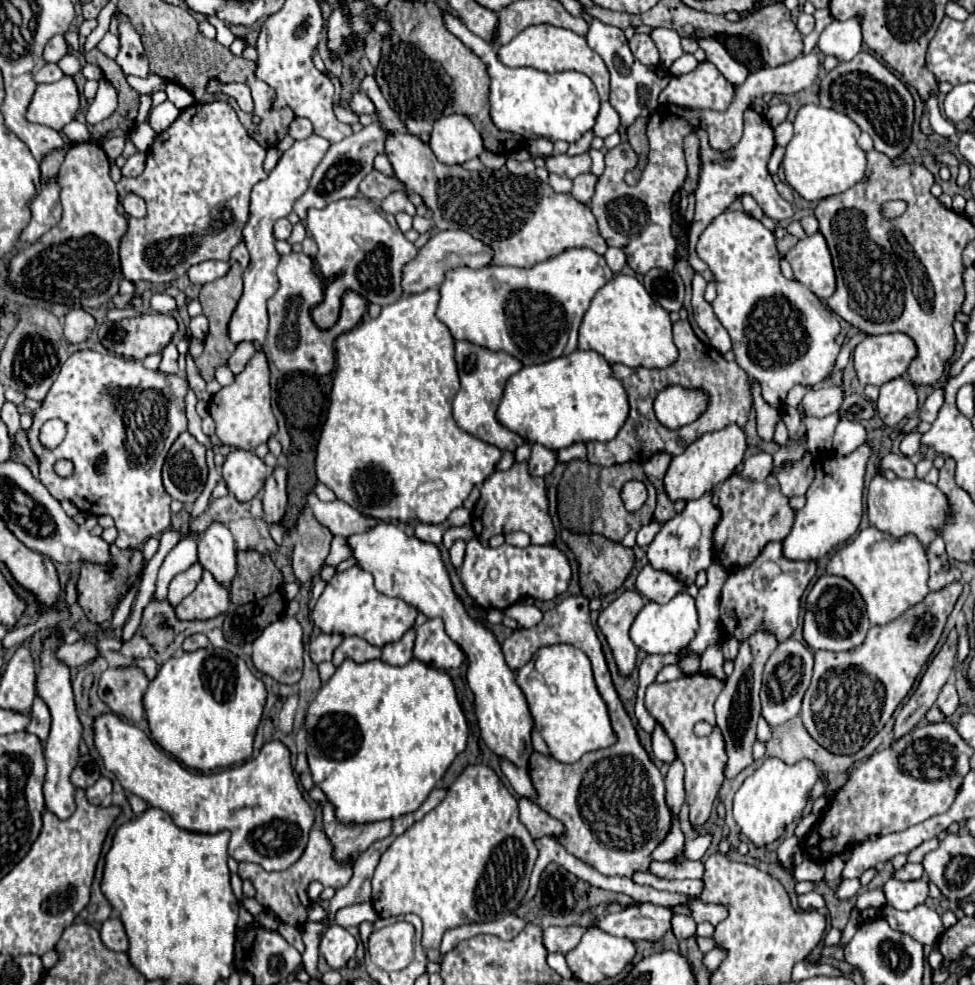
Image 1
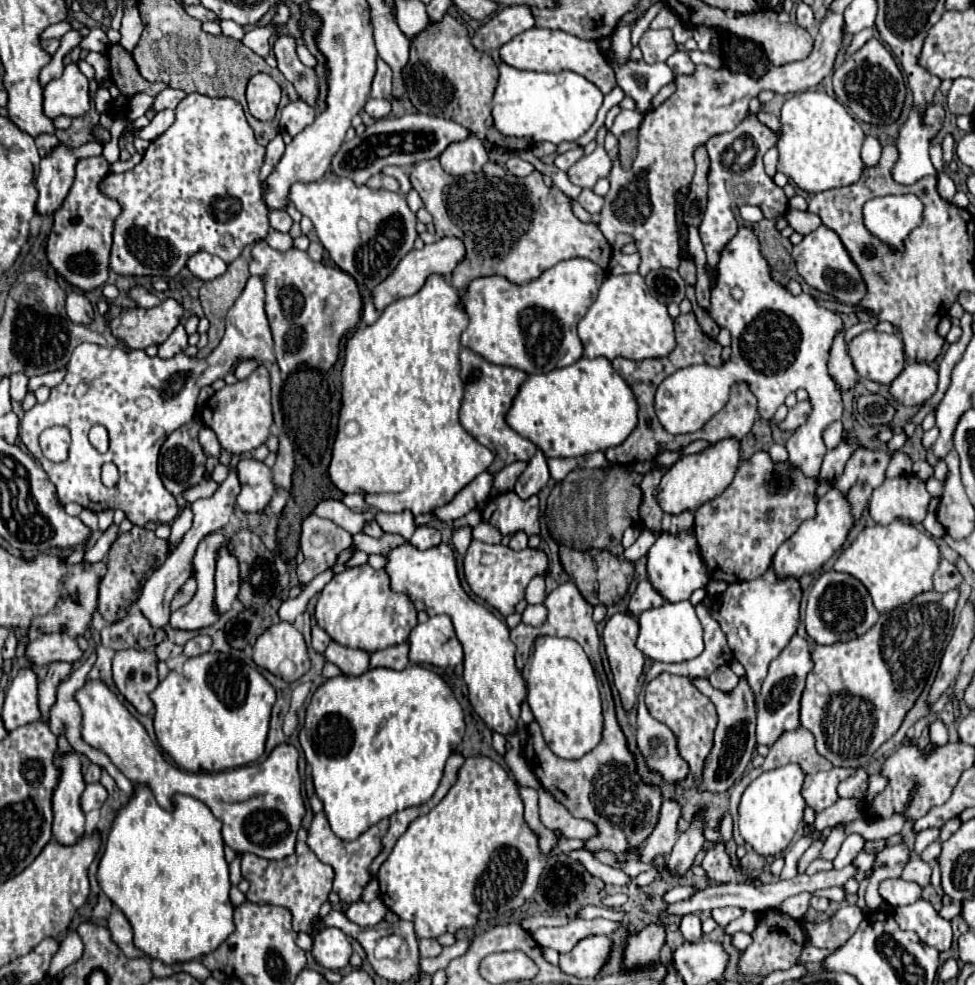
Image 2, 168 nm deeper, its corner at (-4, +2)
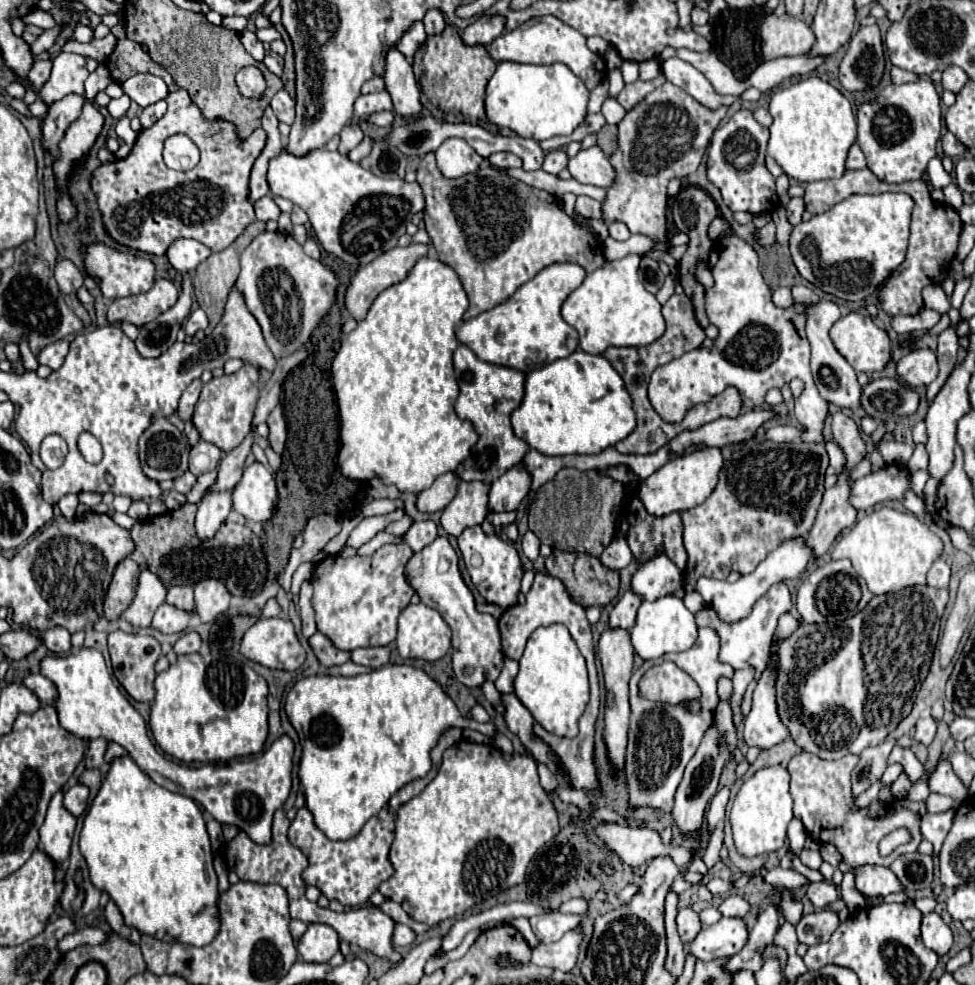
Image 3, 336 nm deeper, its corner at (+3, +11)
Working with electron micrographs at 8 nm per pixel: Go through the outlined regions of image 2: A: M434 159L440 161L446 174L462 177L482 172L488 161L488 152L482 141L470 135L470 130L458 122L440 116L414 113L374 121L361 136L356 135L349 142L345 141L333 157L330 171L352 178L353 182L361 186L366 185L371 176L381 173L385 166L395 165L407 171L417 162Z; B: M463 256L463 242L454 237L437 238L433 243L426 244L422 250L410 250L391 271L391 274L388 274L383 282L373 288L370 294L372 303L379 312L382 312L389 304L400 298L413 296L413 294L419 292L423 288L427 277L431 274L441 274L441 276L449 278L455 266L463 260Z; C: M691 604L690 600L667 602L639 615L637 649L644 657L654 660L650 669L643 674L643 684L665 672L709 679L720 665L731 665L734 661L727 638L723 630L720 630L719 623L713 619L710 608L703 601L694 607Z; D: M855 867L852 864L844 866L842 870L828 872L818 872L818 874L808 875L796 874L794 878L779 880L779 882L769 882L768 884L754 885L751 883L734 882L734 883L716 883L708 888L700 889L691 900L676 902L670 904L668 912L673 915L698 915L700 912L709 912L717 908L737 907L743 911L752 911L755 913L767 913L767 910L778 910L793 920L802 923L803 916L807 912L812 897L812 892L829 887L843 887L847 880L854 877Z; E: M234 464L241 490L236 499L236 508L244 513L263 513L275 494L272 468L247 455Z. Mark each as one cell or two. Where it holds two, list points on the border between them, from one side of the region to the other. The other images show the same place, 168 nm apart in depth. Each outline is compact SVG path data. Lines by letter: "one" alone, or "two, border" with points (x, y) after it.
A: two, border (469, 134), (466, 138), (451, 143), (438, 158)
B: one
C: two, border (694, 607), (702, 629), (702, 651), (685, 661), (654, 661)
D: two, border (811, 893), (803, 890), (795, 895), (790, 895), (777, 909)
E: one

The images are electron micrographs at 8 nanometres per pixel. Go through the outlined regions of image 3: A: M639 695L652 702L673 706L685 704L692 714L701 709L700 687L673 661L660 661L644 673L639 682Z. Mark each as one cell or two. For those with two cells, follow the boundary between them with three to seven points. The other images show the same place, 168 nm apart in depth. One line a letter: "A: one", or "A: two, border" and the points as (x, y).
A: one

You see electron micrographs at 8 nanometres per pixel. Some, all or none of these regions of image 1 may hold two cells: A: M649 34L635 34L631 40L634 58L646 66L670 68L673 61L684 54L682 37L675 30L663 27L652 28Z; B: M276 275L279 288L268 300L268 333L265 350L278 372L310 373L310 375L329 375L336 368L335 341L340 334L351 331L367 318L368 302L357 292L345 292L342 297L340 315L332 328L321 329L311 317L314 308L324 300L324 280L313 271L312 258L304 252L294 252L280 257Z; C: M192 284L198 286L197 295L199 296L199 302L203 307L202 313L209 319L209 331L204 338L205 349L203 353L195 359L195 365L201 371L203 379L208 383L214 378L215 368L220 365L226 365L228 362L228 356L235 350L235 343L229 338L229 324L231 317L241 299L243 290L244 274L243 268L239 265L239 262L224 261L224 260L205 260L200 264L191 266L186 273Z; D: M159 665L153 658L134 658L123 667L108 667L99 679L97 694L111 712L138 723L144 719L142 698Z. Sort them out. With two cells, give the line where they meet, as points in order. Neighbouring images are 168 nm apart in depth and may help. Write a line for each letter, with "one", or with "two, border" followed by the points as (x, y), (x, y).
A: two, border (648, 34), (658, 50), (660, 64)
B: one
C: two, border (230, 261), (230, 267), (221, 277), (198, 286)
D: two, border (130, 663), (138, 667), (150, 680)

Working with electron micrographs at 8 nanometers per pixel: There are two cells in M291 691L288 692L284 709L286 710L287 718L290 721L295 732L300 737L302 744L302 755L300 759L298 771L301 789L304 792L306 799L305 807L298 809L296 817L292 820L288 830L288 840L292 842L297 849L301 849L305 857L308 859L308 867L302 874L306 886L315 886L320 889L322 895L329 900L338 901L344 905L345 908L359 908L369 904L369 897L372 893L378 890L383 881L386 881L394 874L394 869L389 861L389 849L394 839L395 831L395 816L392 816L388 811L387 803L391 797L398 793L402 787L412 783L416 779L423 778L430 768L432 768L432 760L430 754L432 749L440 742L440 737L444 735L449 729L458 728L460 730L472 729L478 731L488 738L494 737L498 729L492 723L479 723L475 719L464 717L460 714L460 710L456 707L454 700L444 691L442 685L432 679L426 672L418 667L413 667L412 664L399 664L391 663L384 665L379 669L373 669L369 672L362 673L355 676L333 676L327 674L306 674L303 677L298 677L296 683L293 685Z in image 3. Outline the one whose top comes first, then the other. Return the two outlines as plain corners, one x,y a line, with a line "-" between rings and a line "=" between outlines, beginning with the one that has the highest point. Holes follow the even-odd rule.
391,663
389,665
384,665
382,668
373,669
355,676
333,676
323,673
316,675
306,674
303,677
298,677
293,686
294,687
292,687
286,697
284,709
286,710
285,713
290,724
296,729
295,732
298,734
298,737
300,737
300,743
302,744
302,755
298,775
301,789
306,799
305,807
308,807
309,811
312,813
314,823
316,823
318,828
320,828
320,830
326,834
326,837
332,841
343,841
354,837
354,835
360,832
360,829
367,823
368,819
376,816
383,807
387,807
388,801
390,801
391,797
394,796
395,793
398,793
402,787
428,774
428,771
432,768
432,760
430,758
431,751
440,742
440,737
449,729
458,728
460,730
465,730
469,728
473,731
482,733
482,735
486,735
488,738
494,737
498,732
498,729
492,721
488,721
488,723
479,723
475,721
475,719
462,716
454,700
444,691
442,685
440,685
438,681
435,681
435,679
432,679
432,677
426,674
422,669
413,667
412,664
396,665
=
308,807
297,810
288,830
288,840
301,849
308,859
308,867
302,874
306,886
315,886
329,900
338,901
345,908
359,908
369,904
369,897
383,881
394,874
389,861
389,849
394,839
395,816
387,807
368,819
360,832
343,841
332,841
314,823

